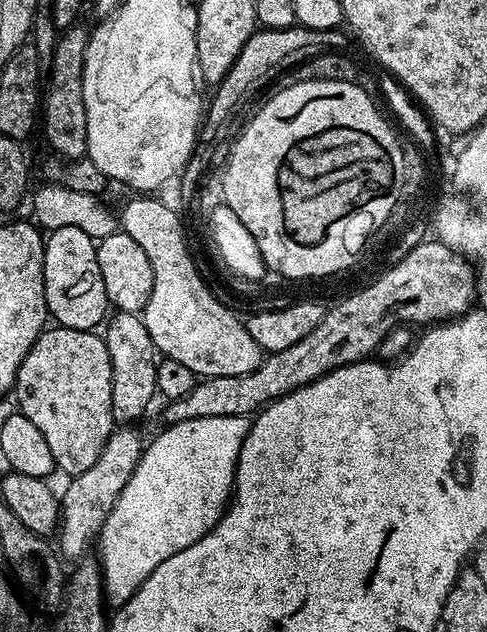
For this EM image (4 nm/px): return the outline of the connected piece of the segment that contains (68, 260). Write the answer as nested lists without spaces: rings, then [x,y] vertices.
[[[66,226],[47,233],[43,256],[43,284],[49,315],[59,327],[93,331],[98,327],[96,325],[105,321],[110,305],[98,268],[96,242],[84,230]]]

